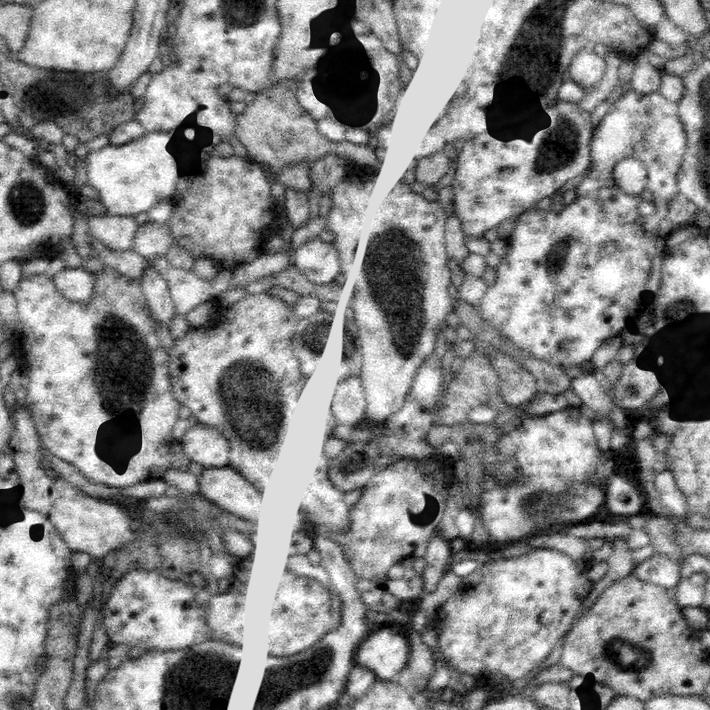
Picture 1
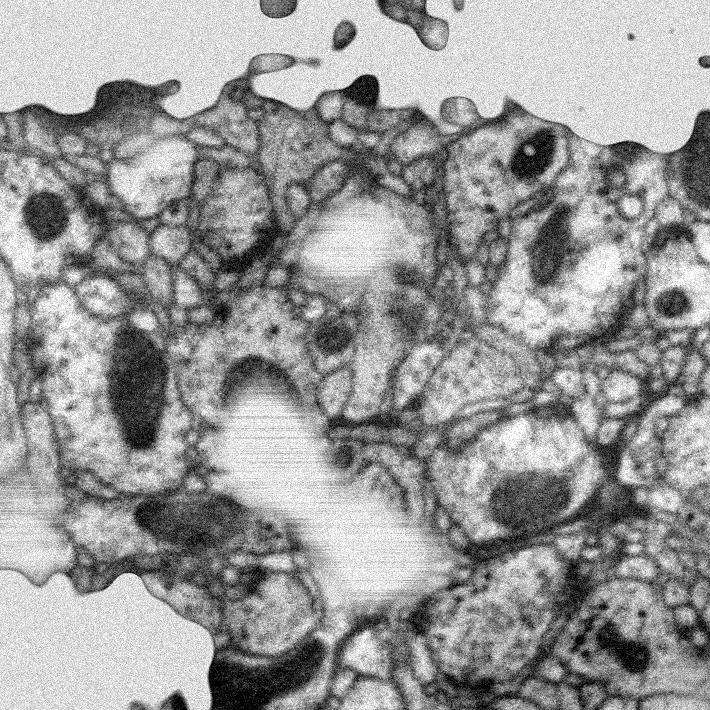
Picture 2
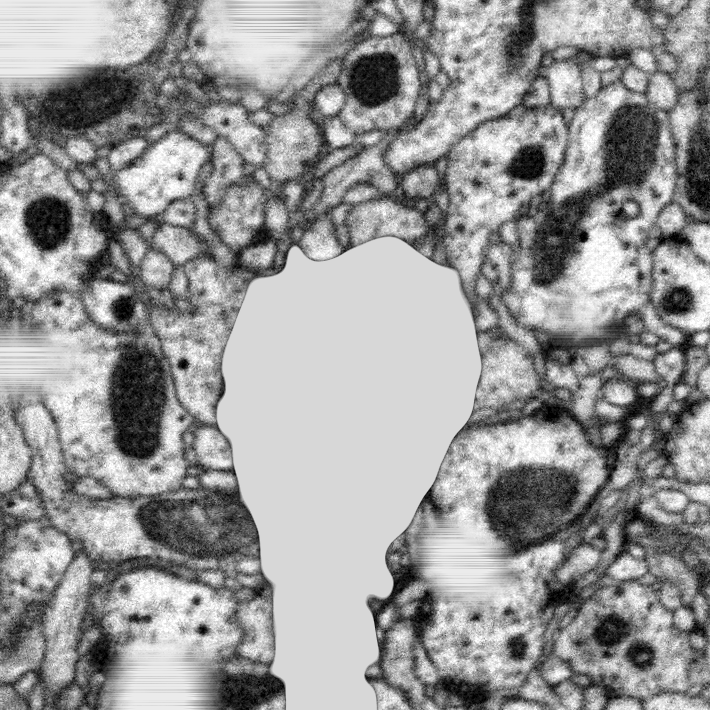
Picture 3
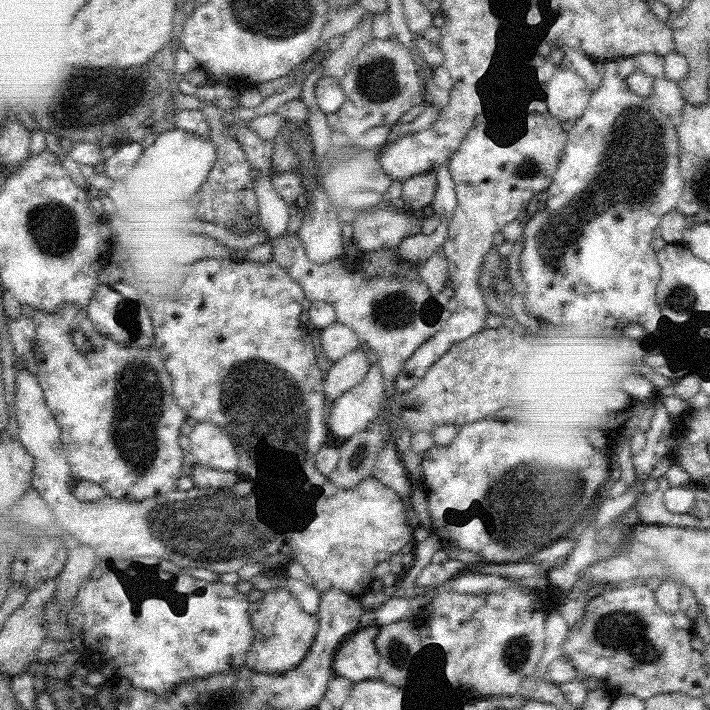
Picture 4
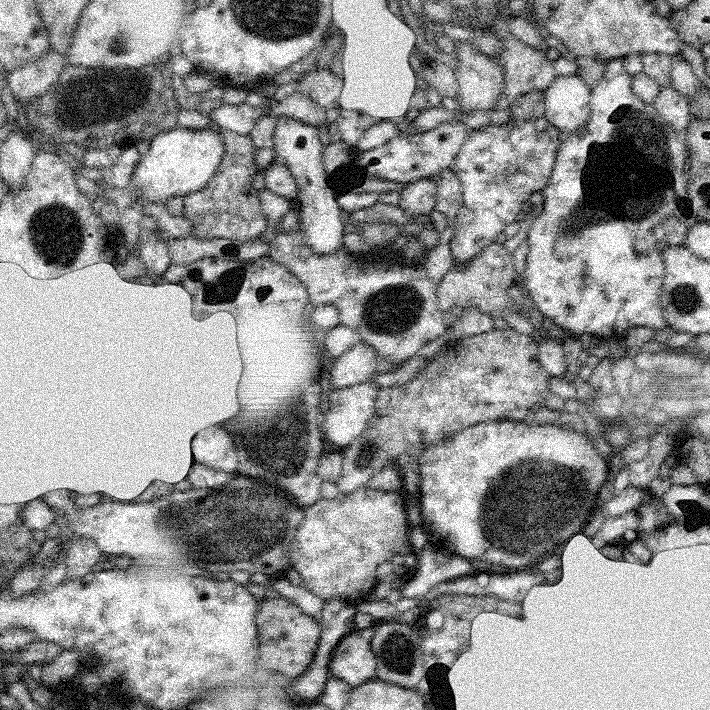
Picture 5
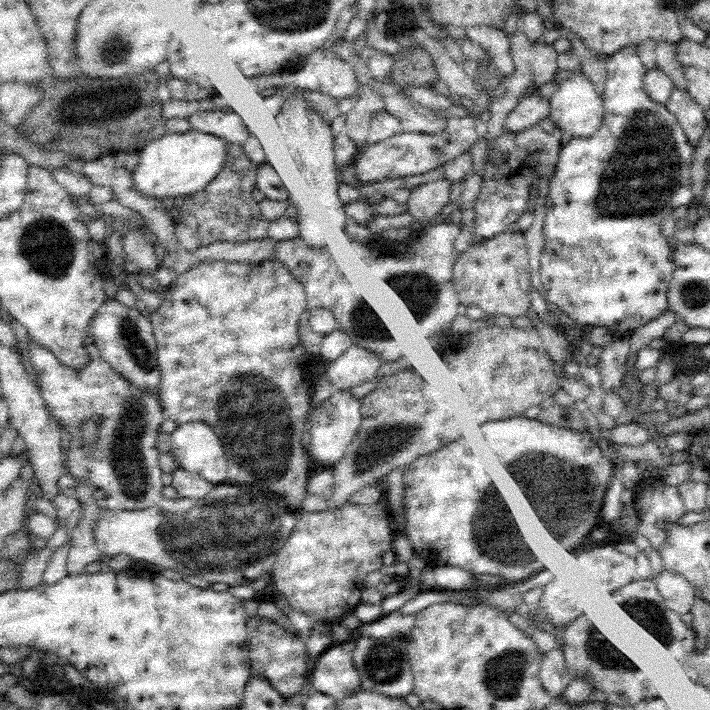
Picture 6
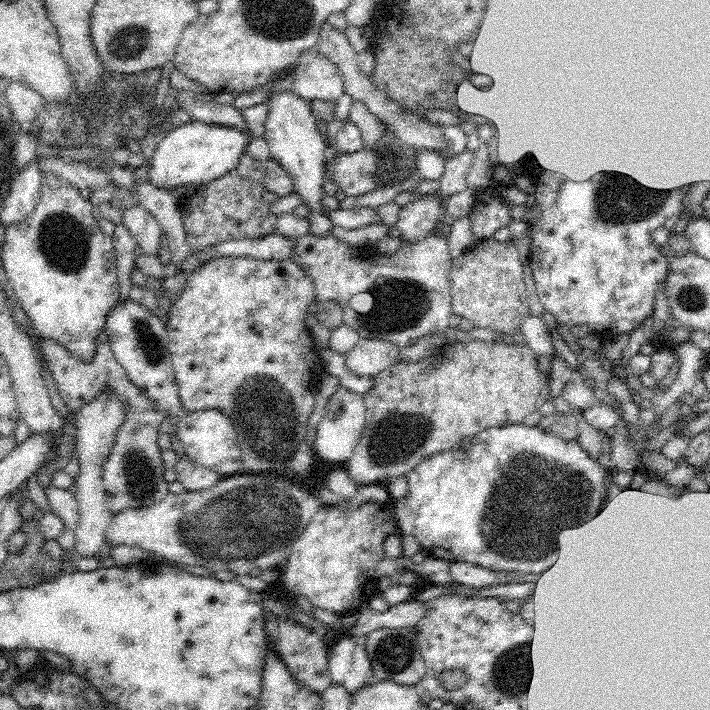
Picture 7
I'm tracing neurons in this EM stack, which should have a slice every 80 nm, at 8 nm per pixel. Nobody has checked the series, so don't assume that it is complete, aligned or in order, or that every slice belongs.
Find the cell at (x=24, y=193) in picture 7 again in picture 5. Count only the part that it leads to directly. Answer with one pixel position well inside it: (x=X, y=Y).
(x=16, y=155)

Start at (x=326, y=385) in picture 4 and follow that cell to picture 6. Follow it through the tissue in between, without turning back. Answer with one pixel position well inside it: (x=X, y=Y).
(x=356, y=365)

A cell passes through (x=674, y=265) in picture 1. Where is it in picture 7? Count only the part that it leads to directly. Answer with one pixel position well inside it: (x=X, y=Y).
(x=699, y=291)

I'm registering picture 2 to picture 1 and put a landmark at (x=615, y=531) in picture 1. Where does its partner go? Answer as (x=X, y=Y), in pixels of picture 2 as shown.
(x=601, y=527)

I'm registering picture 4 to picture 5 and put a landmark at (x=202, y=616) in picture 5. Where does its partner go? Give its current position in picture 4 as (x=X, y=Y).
(x=202, y=616)

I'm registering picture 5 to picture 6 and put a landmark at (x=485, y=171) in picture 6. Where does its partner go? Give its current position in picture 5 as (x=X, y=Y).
(x=474, y=180)

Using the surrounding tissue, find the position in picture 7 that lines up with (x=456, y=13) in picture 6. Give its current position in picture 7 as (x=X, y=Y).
(x=448, y=19)

